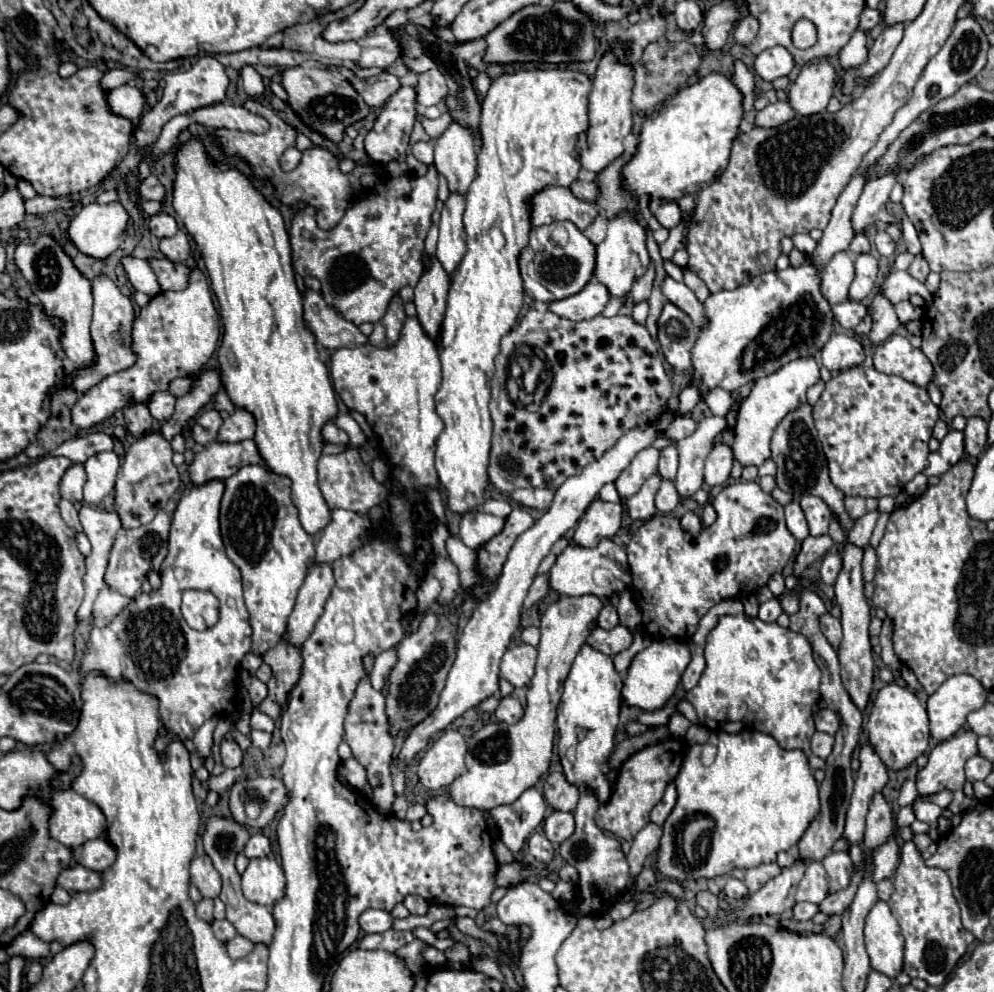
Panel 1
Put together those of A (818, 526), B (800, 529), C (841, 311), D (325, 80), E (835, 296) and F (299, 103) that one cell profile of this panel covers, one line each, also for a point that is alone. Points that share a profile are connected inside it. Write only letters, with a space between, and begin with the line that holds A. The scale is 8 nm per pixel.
A
B
C
D F
E

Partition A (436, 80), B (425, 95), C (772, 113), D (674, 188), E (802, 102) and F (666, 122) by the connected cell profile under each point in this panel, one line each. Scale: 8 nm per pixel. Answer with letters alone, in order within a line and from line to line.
A B
C
D F
E

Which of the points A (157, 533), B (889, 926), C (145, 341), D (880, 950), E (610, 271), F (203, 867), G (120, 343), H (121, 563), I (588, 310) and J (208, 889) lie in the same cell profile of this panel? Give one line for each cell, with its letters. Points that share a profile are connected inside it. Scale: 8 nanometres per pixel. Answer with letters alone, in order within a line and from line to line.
A H
B D
C
E
F J
G
I

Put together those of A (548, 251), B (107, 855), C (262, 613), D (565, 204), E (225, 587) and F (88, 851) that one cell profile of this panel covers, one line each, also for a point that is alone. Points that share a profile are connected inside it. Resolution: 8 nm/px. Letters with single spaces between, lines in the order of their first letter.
A
B F
C
D
E

